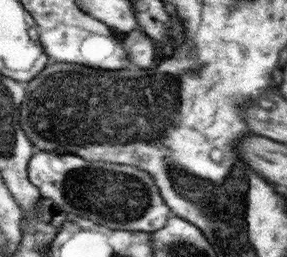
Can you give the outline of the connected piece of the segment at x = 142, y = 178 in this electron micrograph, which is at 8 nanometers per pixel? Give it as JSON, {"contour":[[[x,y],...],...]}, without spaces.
{"contour":[[[37,150],[29,158],[27,167],[28,178],[35,187],[38,187],[41,196],[53,200],[68,214],[89,218],[111,229],[154,232],[165,227],[167,219],[173,215],[171,208],[165,204],[165,200],[159,194],[159,188],[151,175],[132,165],[109,163],[103,160],[90,162],[77,155]]]}

